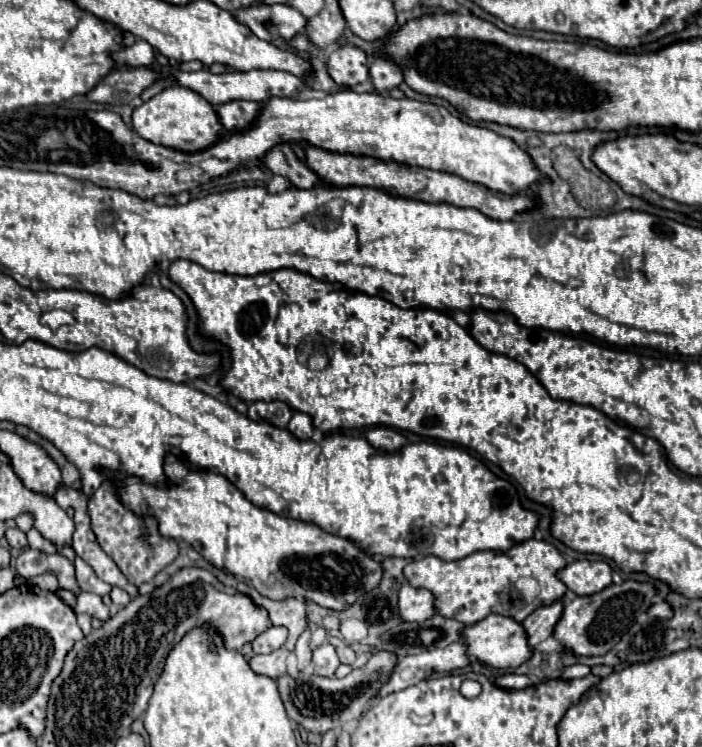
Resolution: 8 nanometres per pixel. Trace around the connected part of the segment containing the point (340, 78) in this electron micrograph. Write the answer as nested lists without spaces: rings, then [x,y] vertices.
[[[339,47],[331,53],[327,61],[327,71],[335,83],[343,87],[353,87],[369,77],[367,55],[359,47]]]

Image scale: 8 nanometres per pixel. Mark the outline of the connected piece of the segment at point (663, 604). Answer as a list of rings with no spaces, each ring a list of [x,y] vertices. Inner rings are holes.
[[[659,601],[649,609],[649,615],[655,619],[665,619],[665,617],[673,617],[673,607],[667,601]]]

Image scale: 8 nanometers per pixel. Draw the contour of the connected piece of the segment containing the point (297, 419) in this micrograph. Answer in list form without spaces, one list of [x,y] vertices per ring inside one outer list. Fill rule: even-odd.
[[[293,413],[293,419],[289,421],[287,429],[297,437],[297,439],[311,439],[313,435],[313,421],[307,413]]]

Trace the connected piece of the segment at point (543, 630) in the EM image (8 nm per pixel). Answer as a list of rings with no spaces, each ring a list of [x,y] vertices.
[[[557,599],[553,605],[545,605],[545,607],[535,609],[523,621],[523,627],[527,631],[527,637],[529,637],[529,645],[531,647],[535,647],[535,645],[539,645],[552,637],[554,627],[557,621],[561,619],[563,607],[565,607],[565,599]]]

